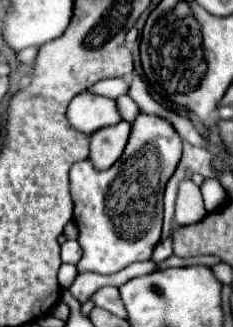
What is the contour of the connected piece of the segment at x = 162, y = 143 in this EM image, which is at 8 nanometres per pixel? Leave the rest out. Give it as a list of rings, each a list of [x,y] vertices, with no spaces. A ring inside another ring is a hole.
[[[140,112],[132,122],[130,140],[114,166],[108,170],[94,170],[88,160],[76,162],[70,170],[70,196],[74,202],[74,222],[80,230],[78,242],[82,246],[82,260],[76,264],[78,272],[98,272],[98,274],[114,274],[138,260],[150,260],[154,246],[162,234],[162,196],[168,178],[174,174],[178,160],[182,156],[182,138],[174,130],[174,126],[156,114]]]

